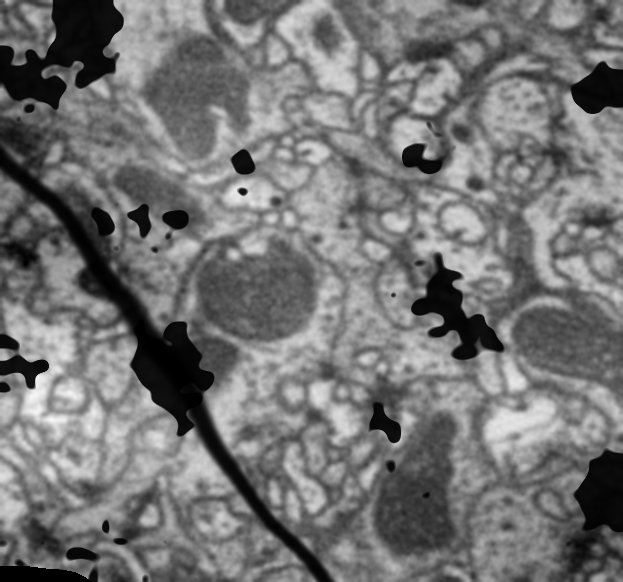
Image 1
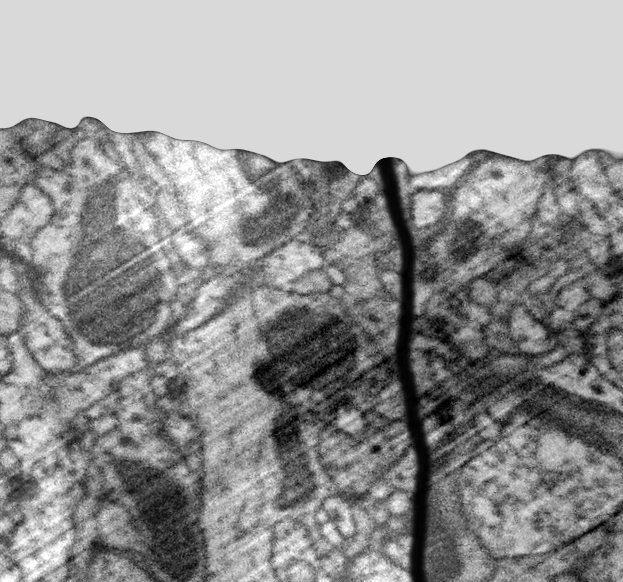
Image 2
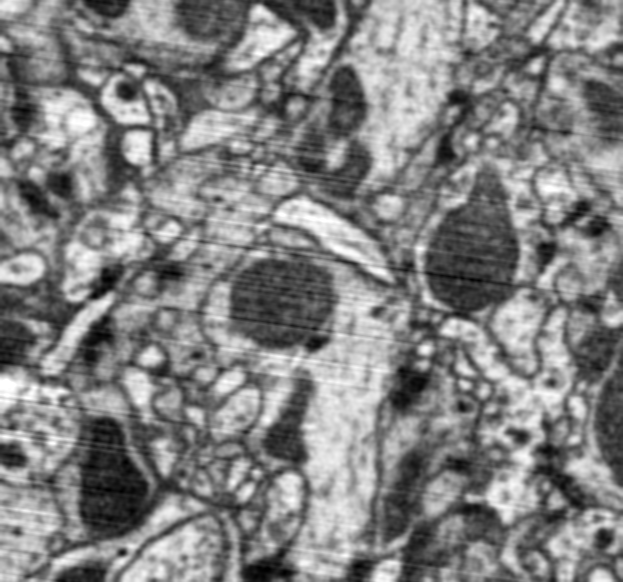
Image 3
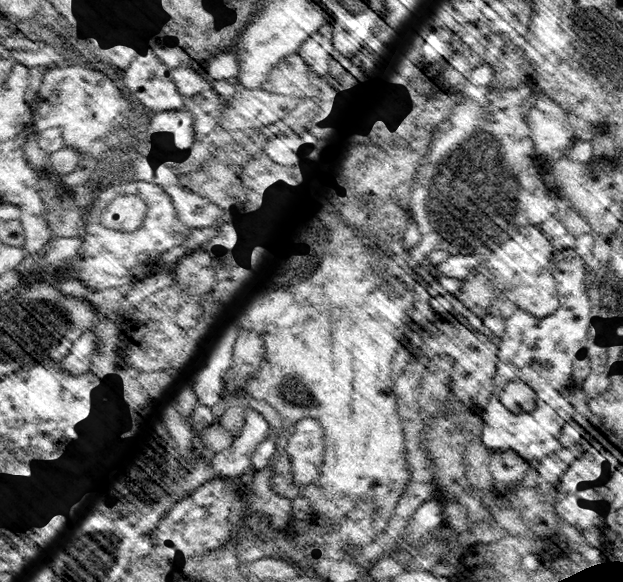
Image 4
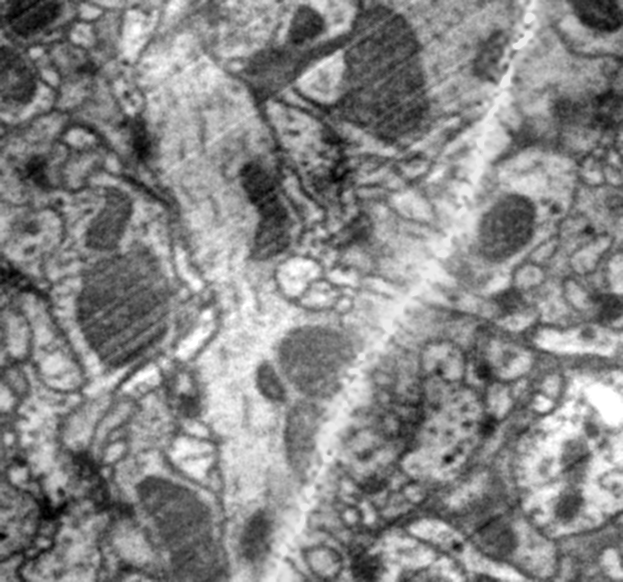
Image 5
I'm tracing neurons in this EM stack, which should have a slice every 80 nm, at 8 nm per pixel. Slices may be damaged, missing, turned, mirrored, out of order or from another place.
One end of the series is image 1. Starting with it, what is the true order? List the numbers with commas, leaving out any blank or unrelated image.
1, 4, 3, 2, 5

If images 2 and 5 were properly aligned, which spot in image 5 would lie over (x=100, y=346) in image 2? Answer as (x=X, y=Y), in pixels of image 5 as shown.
(x=115, y=368)

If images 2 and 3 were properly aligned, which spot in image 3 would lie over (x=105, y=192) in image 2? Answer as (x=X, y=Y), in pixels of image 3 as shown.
(x=484, y=157)

